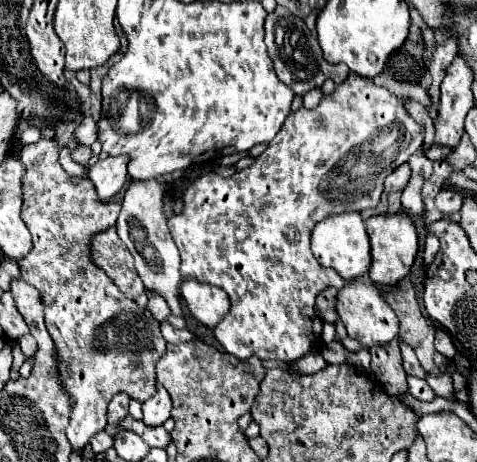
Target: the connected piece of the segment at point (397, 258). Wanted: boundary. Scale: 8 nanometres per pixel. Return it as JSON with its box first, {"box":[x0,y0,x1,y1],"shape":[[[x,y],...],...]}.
{"box":[366,214,418,286],"shape":[[[376,214],[366,220],[366,232],[372,244],[372,266],[370,278],[378,286],[396,286],[410,272],[416,252],[418,252],[418,234],[412,218],[408,214]]]}

